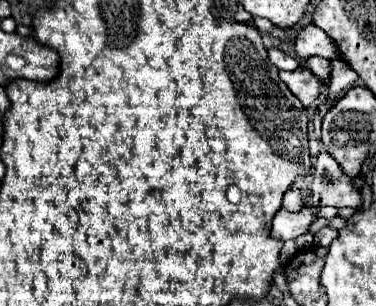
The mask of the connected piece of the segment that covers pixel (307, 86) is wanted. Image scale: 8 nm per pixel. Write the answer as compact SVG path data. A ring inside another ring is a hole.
M300 66L294 72L286 72L280 70L280 78L284 80L284 84L290 88L290 92L308 108L318 96L320 96L320 88L328 86L330 80L320 80L316 78L308 68Z

